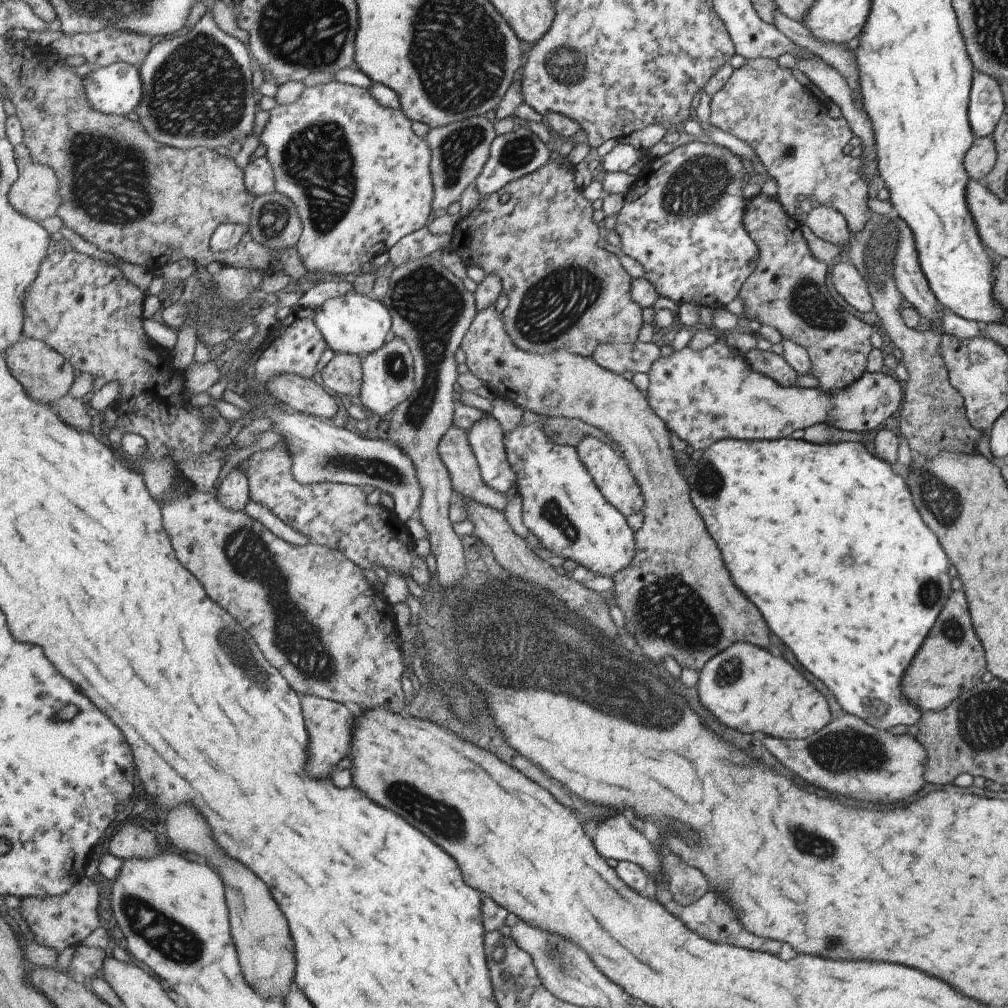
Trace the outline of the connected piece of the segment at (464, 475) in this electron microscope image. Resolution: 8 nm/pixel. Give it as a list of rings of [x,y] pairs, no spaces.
[[[455,426],[451,427],[440,442],[440,455],[445,466],[448,468],[452,486],[458,496],[463,496],[485,506],[493,507],[502,513],[506,512],[509,495],[508,493],[495,490],[485,482],[467,431],[458,429]]]

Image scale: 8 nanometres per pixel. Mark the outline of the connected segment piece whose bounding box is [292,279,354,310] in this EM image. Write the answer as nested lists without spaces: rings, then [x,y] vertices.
[[[322,280],[310,289],[304,291],[299,300],[297,299],[294,309],[317,309],[319,310],[328,300],[345,296],[353,290],[354,284],[351,282],[335,282]]]

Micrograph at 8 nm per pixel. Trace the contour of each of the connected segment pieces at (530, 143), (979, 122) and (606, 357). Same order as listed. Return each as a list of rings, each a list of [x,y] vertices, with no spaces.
[[[520,128],[493,141],[490,157],[477,180],[477,191],[481,196],[496,193],[509,182],[540,169],[555,158],[554,152],[529,128]]]
[[[974,71],[970,84],[967,118],[975,137],[989,137],[1004,113],[1004,100],[997,81]]]
[[[638,340],[631,344],[602,344],[590,356],[602,369],[618,375],[623,372],[647,374],[650,364],[659,357],[659,347]]]

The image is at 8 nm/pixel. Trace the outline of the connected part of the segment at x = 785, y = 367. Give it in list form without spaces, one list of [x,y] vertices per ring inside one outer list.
[[[757,348],[747,351],[743,356],[751,369],[768,376],[775,384],[782,387],[790,387],[795,384],[797,374],[782,356],[773,352],[760,351]]]

